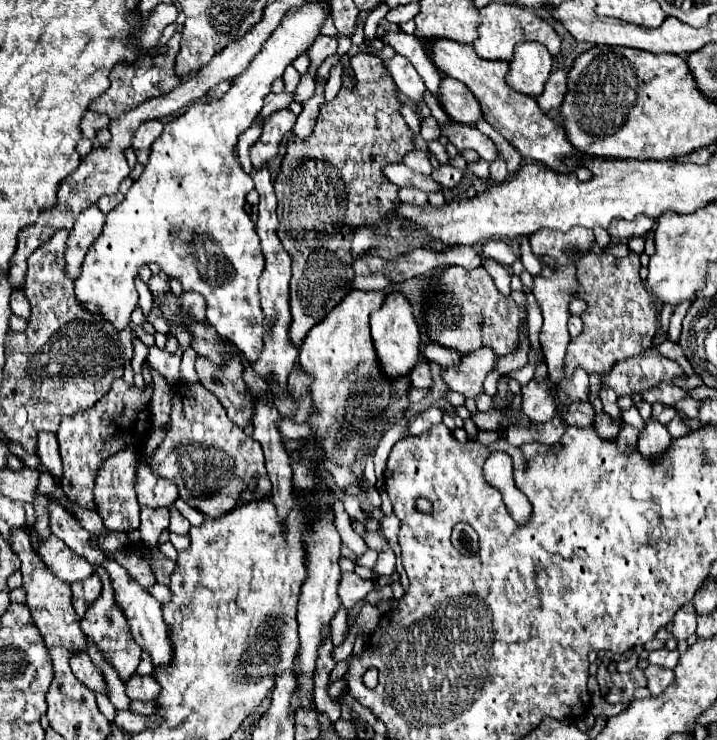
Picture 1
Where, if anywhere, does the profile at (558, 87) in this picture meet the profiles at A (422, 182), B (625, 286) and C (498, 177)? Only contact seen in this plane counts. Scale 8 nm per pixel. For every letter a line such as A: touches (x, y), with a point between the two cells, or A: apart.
A: apart
B: apart
C: apart

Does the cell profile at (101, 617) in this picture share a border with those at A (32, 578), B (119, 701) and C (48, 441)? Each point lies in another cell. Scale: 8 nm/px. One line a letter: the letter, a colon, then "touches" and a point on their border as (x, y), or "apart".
A: touches (82, 631)
B: touches (106, 659)
C: apart

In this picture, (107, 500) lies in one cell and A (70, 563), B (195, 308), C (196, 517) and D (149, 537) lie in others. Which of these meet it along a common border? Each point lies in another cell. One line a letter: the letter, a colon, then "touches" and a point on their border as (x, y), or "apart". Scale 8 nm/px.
A: apart
B: apart
C: apart
D: touches (139, 517)

